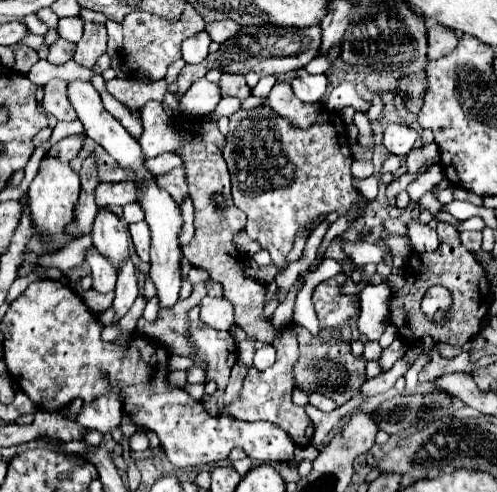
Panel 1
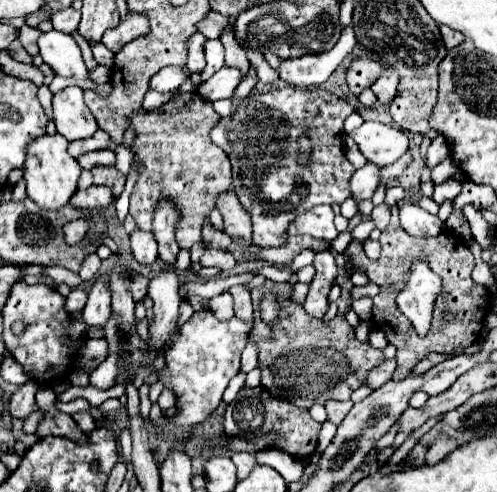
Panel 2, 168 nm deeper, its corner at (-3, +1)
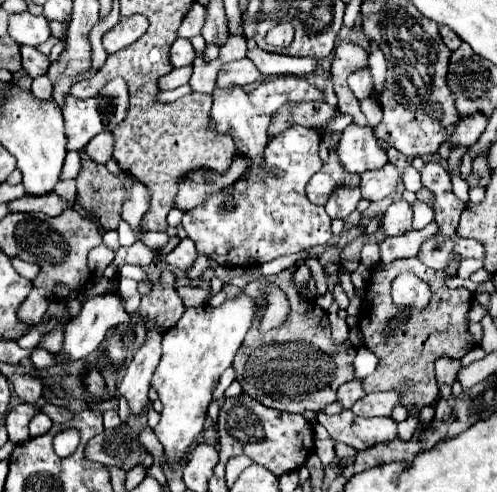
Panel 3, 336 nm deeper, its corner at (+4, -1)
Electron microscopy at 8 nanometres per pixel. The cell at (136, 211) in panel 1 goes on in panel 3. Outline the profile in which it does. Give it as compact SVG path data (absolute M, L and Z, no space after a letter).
M121 220L121 222L119 222L119 228L117 228L117 232L119 232L121 246L129 246L129 244L133 244L133 242L135 242L135 234L133 234L131 226L129 226L125 220Z

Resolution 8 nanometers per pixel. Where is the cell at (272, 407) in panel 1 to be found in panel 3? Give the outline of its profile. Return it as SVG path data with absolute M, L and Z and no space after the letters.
M239 394L233 398L225 398L219 418L219 468L233 456L245 454L255 464L271 470L275 476L285 474L287 470L297 470L305 464L307 456L313 452L313 426L301 416L291 412L277 412L273 408L265 408L249 394Z

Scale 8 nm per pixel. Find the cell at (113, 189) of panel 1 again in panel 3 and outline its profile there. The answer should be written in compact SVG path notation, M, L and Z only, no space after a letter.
M51 192L49 196L21 196L9 204L11 212L43 212L47 216L59 216L73 206L75 202L69 202L55 192Z

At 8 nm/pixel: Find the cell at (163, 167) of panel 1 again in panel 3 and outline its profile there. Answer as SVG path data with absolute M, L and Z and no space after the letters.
M67 152L67 158L65 158L65 168L61 172L61 178L75 178L77 174L81 172L81 156L79 152Z

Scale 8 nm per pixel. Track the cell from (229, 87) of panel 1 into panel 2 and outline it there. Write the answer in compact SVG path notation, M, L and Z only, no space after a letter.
M228 18L228 26L226 26L224 34L220 34L220 42L222 42L224 50L226 50L226 64L228 66L236 66L246 74L250 64L248 64L244 48L234 38L234 18Z

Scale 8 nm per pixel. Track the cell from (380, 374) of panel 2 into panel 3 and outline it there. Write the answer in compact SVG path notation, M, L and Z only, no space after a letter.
M355 378L347 384L343 384L337 392L337 402L343 404L343 408L351 408L359 398L365 396L365 390L363 390L363 380Z

